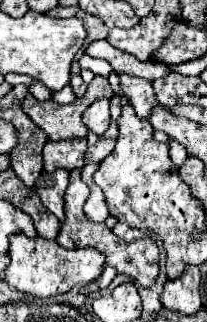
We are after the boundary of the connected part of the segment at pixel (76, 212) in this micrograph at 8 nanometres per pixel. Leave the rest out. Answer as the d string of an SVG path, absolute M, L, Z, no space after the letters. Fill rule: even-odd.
M72 170L70 172L70 184L68 184L68 190L66 190L66 196L64 196L66 220L64 220L58 236L56 236L56 242L62 248L70 248L70 250L72 248L86 248L86 246L96 248L106 256L108 266L116 268L120 274L126 274L138 286L144 286L144 288L154 286L156 276L158 276L158 260L160 260L158 244L152 238L140 238L140 240L134 240L134 242L124 242L118 236L114 236L114 232L110 228L90 222L84 216L84 210L82 210L82 206L84 206L84 202L88 198L88 192L90 192L88 186L80 178L80 170Z

